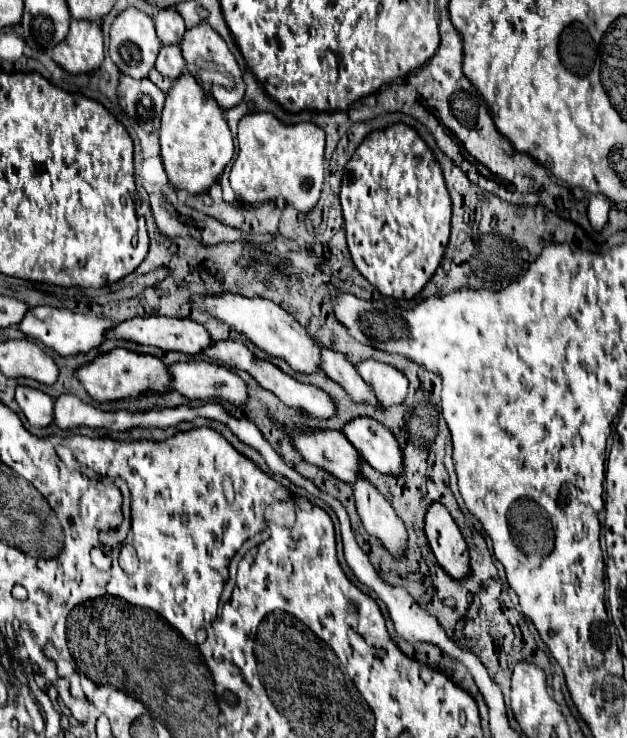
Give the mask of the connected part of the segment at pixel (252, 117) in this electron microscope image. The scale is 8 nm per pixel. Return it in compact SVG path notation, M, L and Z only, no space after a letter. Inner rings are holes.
M248 113L238 123L238 157L230 171L230 185L242 203L284 197L300 211L310 211L324 179L324 131L314 123L284 125L272 113Z

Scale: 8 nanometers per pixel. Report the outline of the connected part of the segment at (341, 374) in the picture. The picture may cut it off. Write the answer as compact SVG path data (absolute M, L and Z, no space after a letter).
M318 343L318 347L320 347L320 369L330 379L340 383L354 401L366 401L366 403L380 405L380 403L376 403L374 393L368 389L368 385L356 373L356 367L342 353L338 353L334 349L328 349L320 343Z

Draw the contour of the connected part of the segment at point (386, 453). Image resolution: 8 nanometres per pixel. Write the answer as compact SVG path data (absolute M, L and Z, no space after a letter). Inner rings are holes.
M354 417L342 427L342 433L376 471L400 473L402 461L398 441L382 423L372 417Z

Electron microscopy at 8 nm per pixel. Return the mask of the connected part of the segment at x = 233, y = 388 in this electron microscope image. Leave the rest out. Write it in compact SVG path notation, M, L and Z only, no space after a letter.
M206 361L168 367L172 389L188 399L226 399L242 405L248 399L244 381L230 369Z

